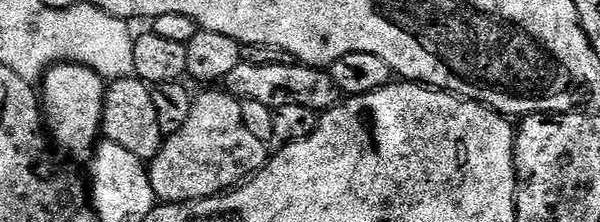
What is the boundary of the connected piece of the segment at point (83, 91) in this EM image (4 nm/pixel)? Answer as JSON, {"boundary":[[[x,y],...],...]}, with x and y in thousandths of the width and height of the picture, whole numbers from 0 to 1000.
{"boundary":[[[122,279],[87,297],[70,356],[70,527],[85,635],[93,640],[113,694],[145,716],[155,689],[170,590],[173,410],[177,356],[150,306]]]}

